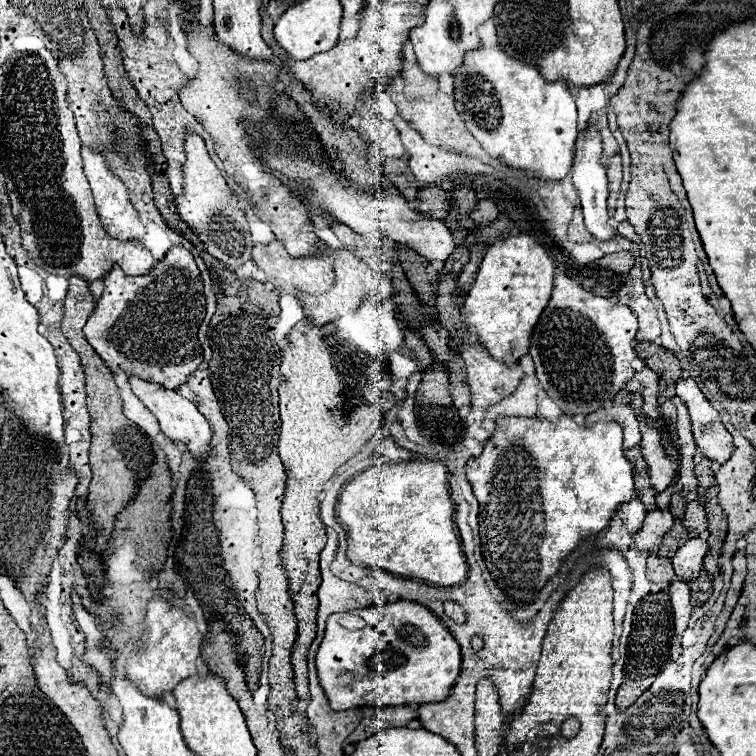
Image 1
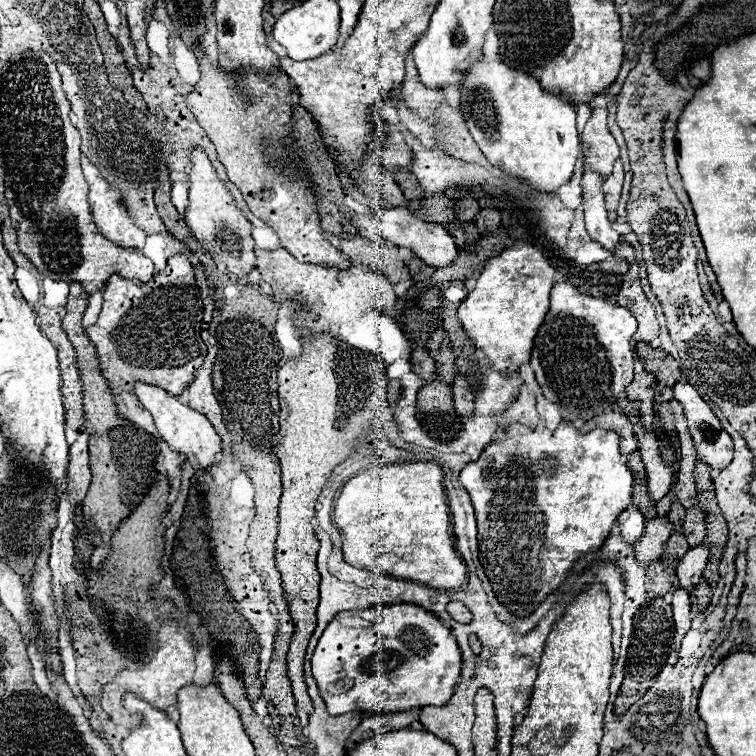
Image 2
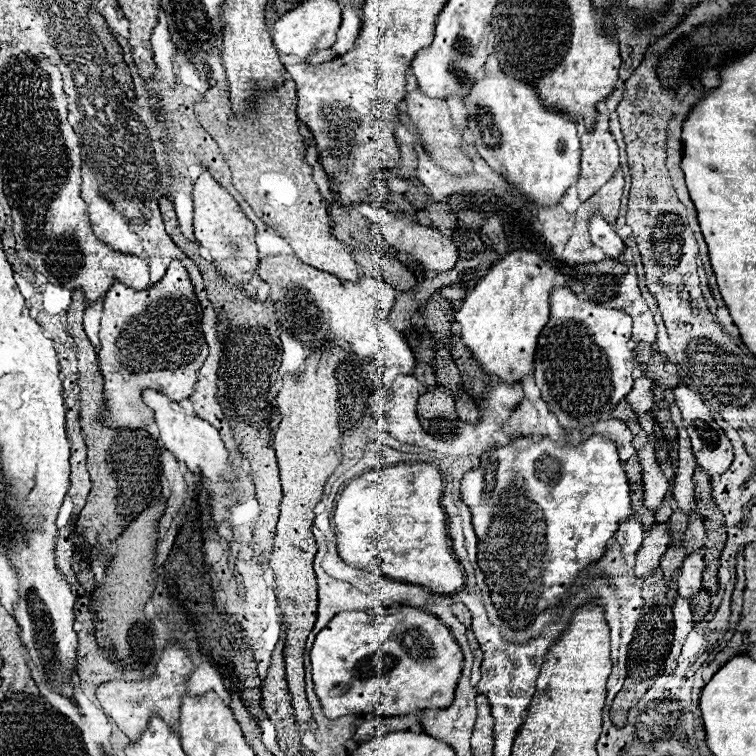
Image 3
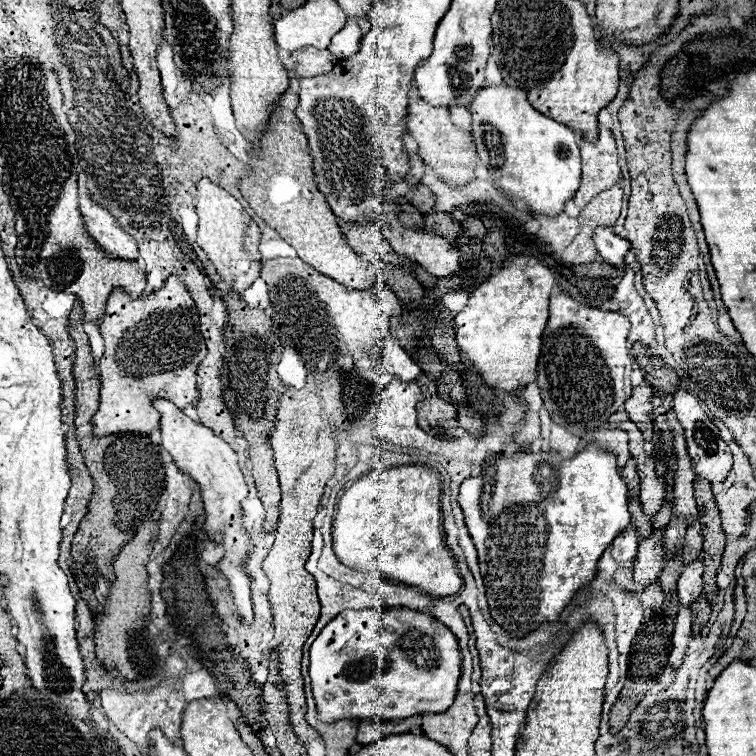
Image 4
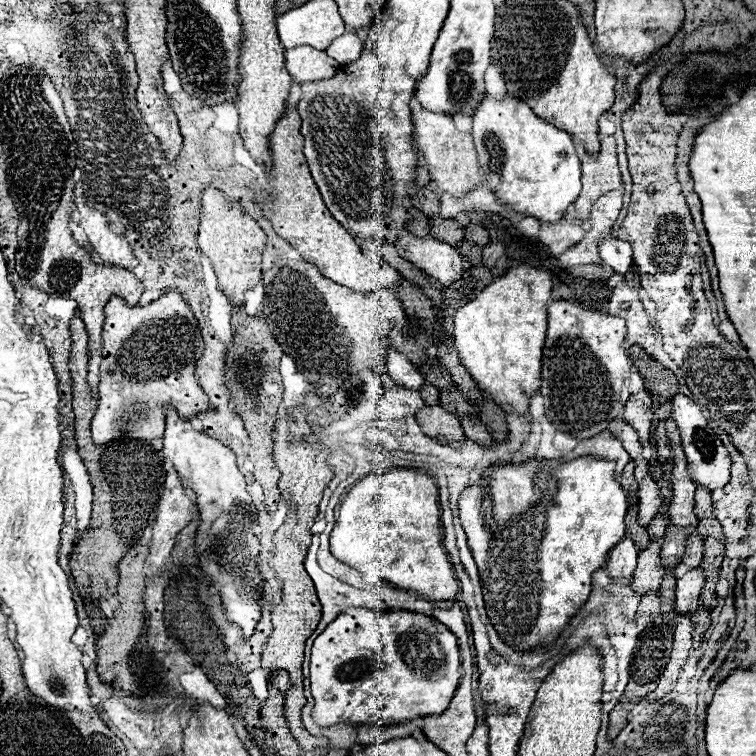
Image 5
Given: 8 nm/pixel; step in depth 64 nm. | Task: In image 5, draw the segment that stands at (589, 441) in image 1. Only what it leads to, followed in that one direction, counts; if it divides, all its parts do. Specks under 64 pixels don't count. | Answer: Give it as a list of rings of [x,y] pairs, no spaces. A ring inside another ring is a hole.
[[[580,456],[580,458],[570,460],[570,462],[562,462],[562,464],[560,462],[562,460],[526,460],[526,462],[520,462],[520,464],[512,464],[512,462],[508,462],[508,464],[492,464],[492,466],[486,468],[484,476],[476,484],[468,486],[458,498],[460,520],[462,520],[464,532],[468,536],[468,546],[472,550],[472,554],[474,554],[476,564],[478,564],[480,582],[484,584],[482,592],[484,592],[488,618],[494,624],[500,638],[506,644],[510,644],[514,648],[520,648],[520,650],[534,648],[536,644],[550,646],[556,640],[560,630],[568,624],[568,618],[574,616],[578,612],[578,608],[586,602],[586,598],[588,598],[588,594],[592,590],[592,574],[604,564],[606,554],[614,548],[616,540],[622,540],[622,536],[626,532],[624,518],[626,518],[628,502],[626,502],[626,490],[620,486],[620,482],[614,480],[616,462],[600,460],[600,458],[594,458],[594,456]]]

